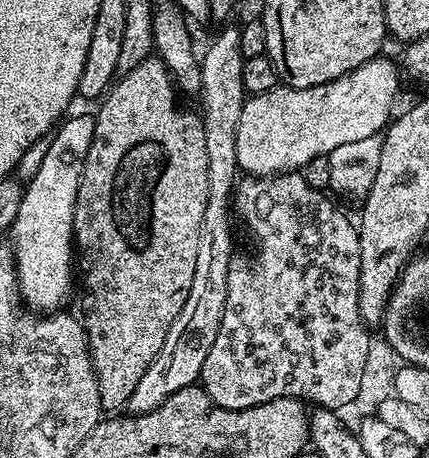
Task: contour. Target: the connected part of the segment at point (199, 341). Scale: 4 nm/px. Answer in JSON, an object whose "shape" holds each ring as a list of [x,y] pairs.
{"shape":[[[224,25],[223,29],[200,57],[201,93],[199,107],[204,124],[208,164],[208,196],[199,226],[198,259],[195,260],[194,279],[187,294],[187,304],[183,304],[183,312],[171,324],[171,332],[167,332],[167,340],[163,340],[163,348],[159,348],[159,356],[143,372],[143,380],[139,380],[139,388],[131,392],[131,400],[127,407],[130,415],[146,414],[163,400],[167,400],[175,392],[194,385],[201,377],[203,360],[211,352],[211,344],[215,344],[215,336],[219,336],[219,324],[223,320],[223,308],[227,298],[227,272],[232,266],[233,234],[231,232],[231,205],[239,176],[237,165],[238,154],[235,152],[235,132],[238,130],[239,116],[242,115],[246,100],[243,88],[243,64],[241,31],[238,25]]]}

